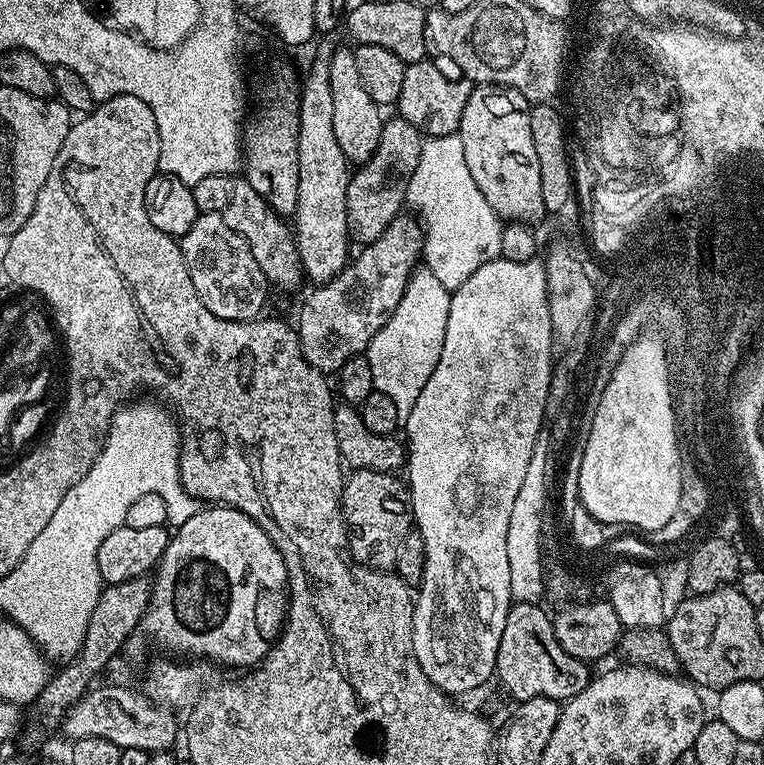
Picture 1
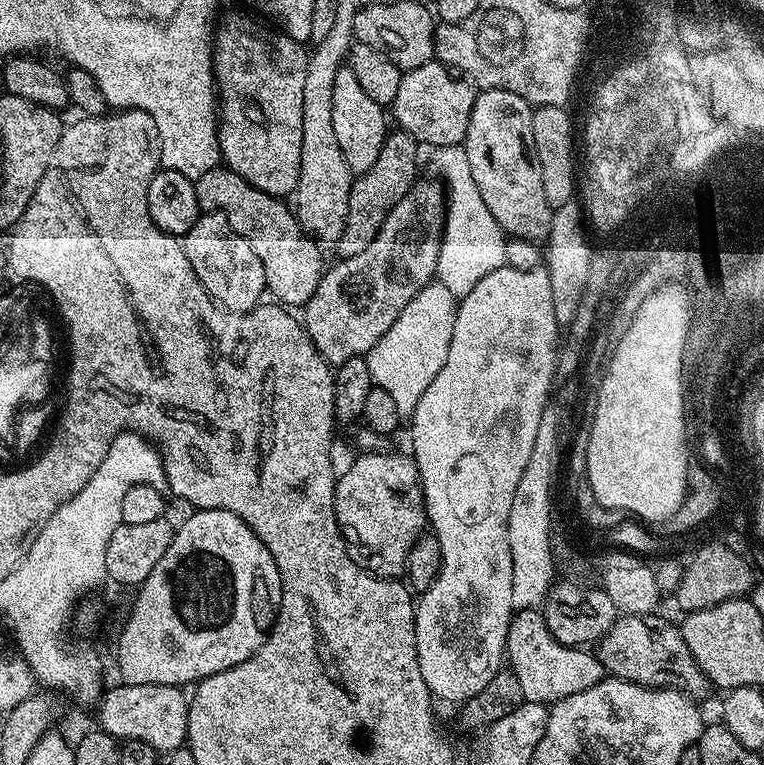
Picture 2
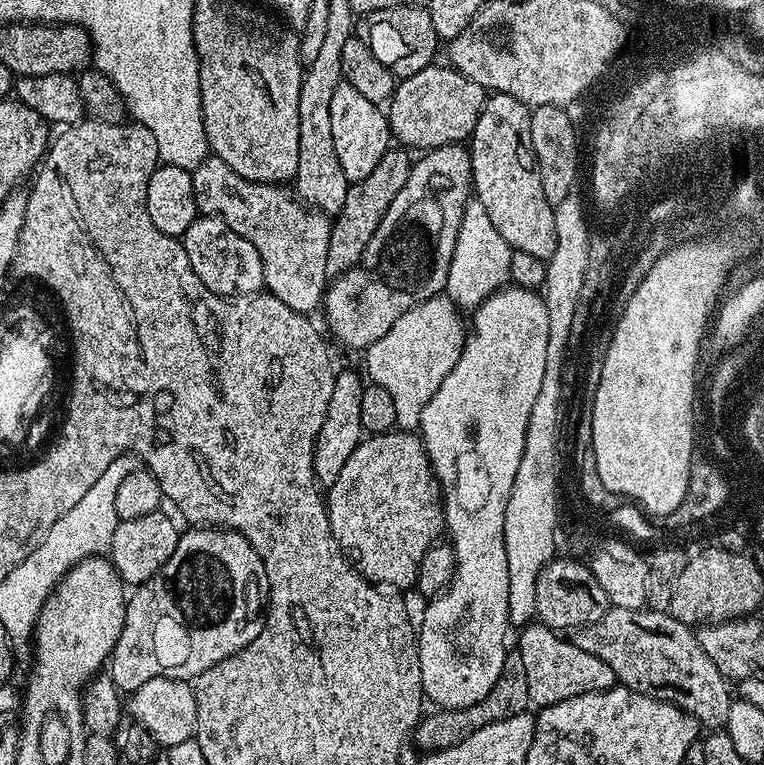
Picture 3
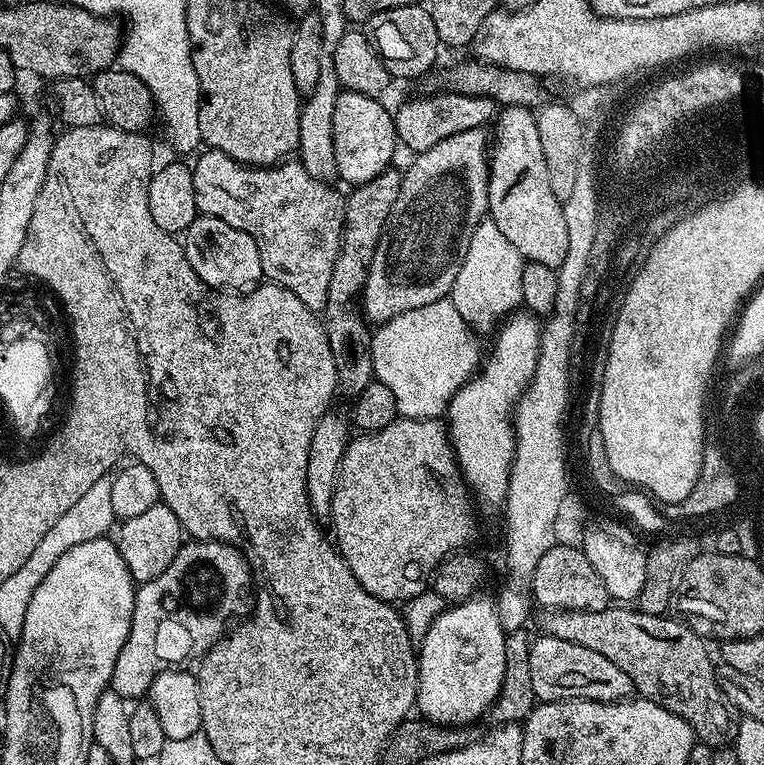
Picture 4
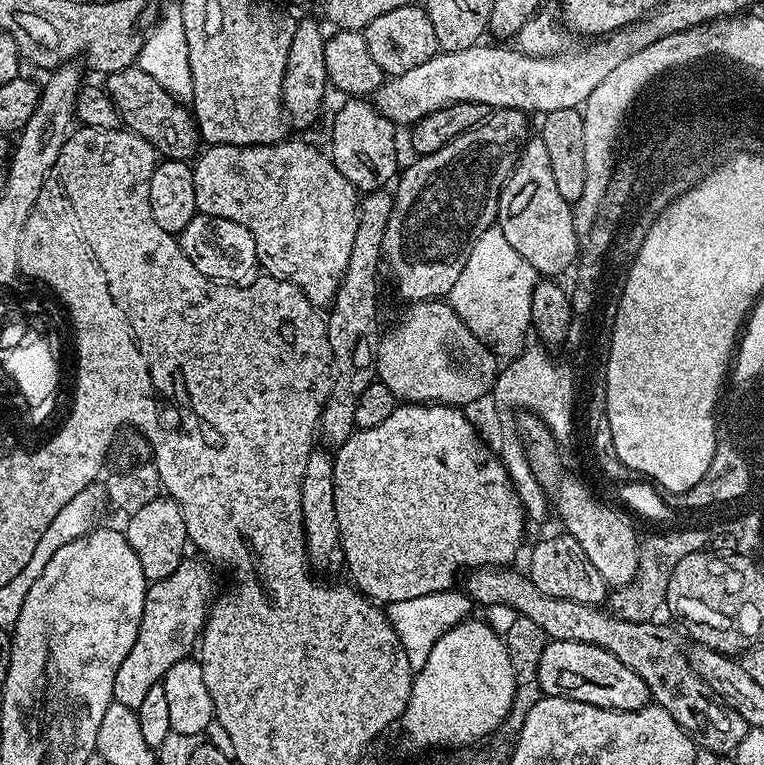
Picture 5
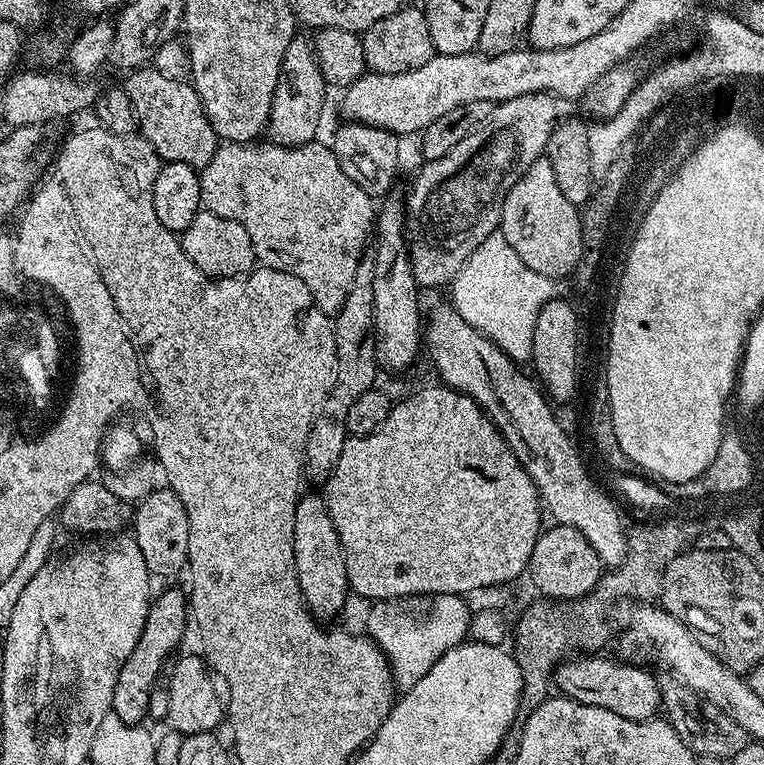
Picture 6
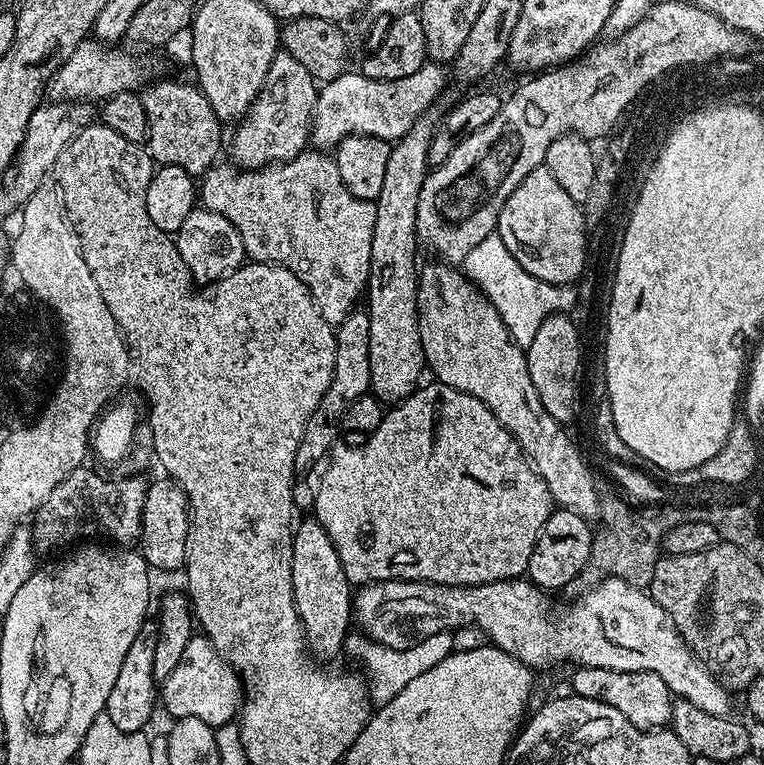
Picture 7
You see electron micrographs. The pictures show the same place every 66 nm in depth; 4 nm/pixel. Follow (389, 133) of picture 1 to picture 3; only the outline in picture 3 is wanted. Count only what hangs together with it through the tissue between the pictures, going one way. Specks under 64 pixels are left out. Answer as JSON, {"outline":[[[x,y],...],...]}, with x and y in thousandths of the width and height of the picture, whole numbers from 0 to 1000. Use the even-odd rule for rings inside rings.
{"outline":[[[509,192],[505,201],[500,201],[500,212],[490,217],[486,227],[479,233],[457,239],[453,264],[448,264],[448,275],[438,278],[435,305],[432,306],[432,327],[427,327],[427,353],[431,362],[438,363],[455,356],[470,345],[476,336],[479,322],[484,322],[484,311],[490,311],[490,301],[505,285],[505,275],[510,275],[510,264],[521,259],[521,248],[531,243],[531,233],[537,233],[541,205],[527,192]]]}

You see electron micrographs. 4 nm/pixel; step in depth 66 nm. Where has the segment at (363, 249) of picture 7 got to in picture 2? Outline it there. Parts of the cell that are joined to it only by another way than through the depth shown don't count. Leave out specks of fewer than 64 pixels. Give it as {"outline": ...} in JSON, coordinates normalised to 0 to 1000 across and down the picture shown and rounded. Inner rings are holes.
{"outline":[[[297,217],[276,220],[254,239],[263,273],[292,277],[305,301],[317,306],[322,316],[327,316],[348,358],[347,378],[352,383],[357,382],[363,387],[357,388],[368,399],[402,397],[411,379],[416,379],[416,369],[427,354],[427,344],[419,336],[420,320],[393,297],[386,276],[378,268],[376,272],[370,260],[327,243],[327,238],[302,225]]]}

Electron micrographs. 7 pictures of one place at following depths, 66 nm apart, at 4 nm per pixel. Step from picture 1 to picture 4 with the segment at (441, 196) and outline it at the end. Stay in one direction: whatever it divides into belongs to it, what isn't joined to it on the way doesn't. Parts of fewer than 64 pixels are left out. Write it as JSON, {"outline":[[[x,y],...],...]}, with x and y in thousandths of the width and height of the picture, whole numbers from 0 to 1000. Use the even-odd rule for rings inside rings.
{"outline":[[[643,285],[628,289],[618,303],[599,363],[594,363],[589,383],[594,405],[605,410],[614,430],[624,429],[628,434],[643,435],[661,414],[682,401],[683,353],[687,344],[686,336],[673,327],[673,322],[668,322],[668,315],[657,307],[657,301],[652,301]]]}

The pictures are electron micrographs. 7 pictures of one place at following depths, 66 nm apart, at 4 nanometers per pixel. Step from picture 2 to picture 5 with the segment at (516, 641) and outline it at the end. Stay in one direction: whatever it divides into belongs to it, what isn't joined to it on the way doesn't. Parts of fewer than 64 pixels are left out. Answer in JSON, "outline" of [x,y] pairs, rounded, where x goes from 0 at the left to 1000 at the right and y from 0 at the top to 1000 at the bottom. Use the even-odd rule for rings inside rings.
{"outline":[[[717,837],[704,865],[704,892],[713,910],[740,910],[751,918],[829,931],[849,924],[853,907],[846,892],[819,865],[809,865],[798,850],[755,837]]]}

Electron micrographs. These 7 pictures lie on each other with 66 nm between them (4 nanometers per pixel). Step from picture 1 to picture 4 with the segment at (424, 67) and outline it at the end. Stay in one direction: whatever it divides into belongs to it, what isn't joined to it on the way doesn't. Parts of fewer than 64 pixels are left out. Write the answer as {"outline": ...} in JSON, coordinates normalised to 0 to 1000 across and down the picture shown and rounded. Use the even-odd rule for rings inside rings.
{"outline":[[[596,118],[576,120],[572,125],[555,125],[551,131],[534,131],[524,142],[517,142],[518,182],[539,197],[548,201],[573,191],[582,180],[594,180],[605,170],[634,167],[651,150],[652,137],[639,125],[611,125]]]}

